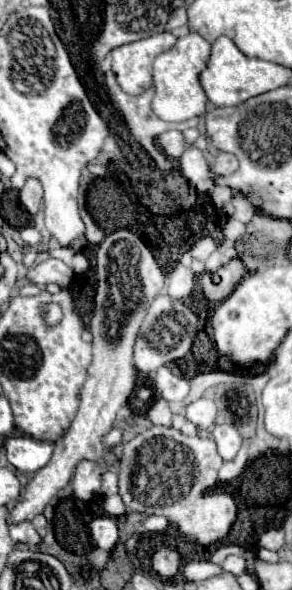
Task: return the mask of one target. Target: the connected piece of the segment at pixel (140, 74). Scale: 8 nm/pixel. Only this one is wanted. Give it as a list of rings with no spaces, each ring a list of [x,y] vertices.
[[[170,32],[154,34],[112,50],[112,72],[120,88],[128,94],[142,94],[152,86],[152,62],[158,54],[176,44],[176,36]]]

